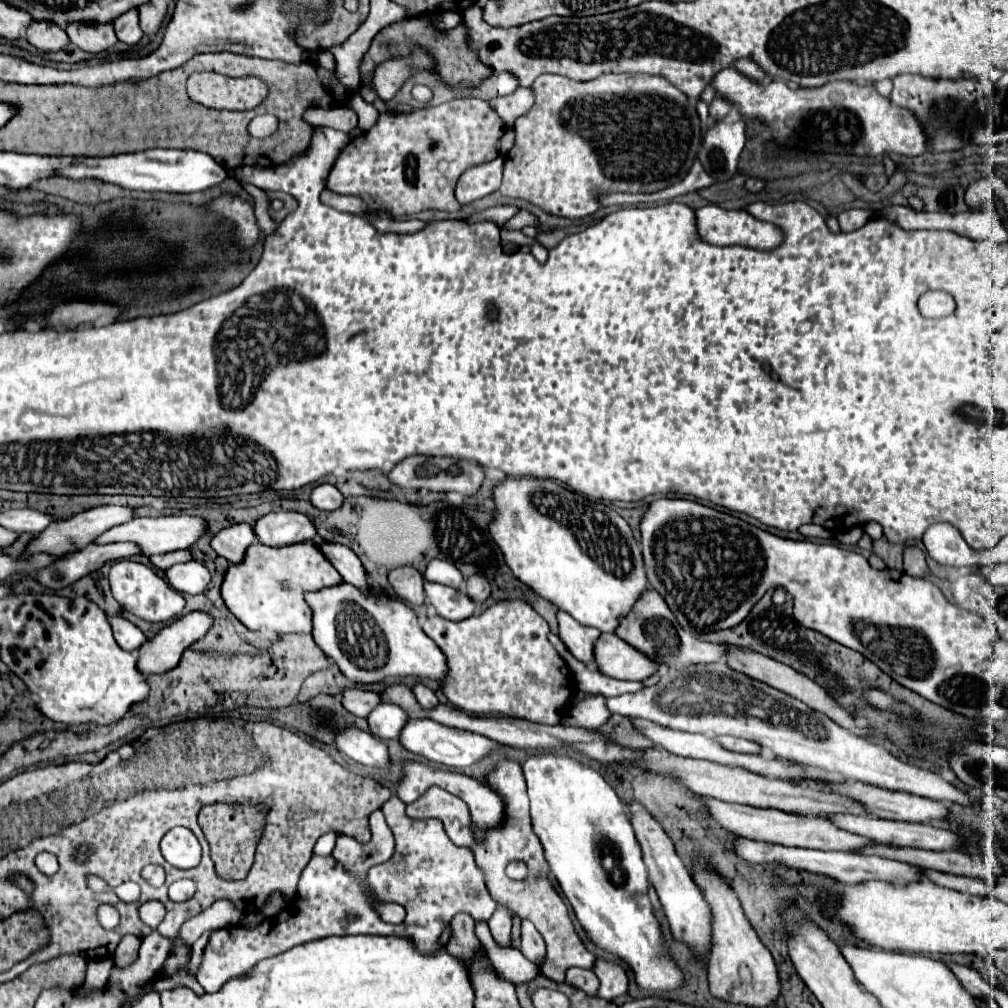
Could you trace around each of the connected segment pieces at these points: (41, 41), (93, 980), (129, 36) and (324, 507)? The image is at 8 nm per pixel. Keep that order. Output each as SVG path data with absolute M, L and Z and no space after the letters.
M33 19L27 27L27 41L41 51L59 51L69 43L69 37L57 23Z
M112 958L89 962L85 982L78 991L81 991L85 995L85 993L90 993L95 989L101 989L107 982L113 966L114 961Z
M137 7L129 9L125 15L121 15L121 19L115 19L115 33L117 33L117 39L127 45L135 45L141 39L143 31L139 27Z
M319 485L311 493L311 503L321 511L335 511L343 505L345 497L333 485Z

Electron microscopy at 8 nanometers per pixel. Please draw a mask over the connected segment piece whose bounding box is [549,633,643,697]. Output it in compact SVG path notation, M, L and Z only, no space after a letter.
M549 633L549 641L557 649L557 653L569 663L569 669L573 671L573 679L583 693L599 693L599 695L605 695L605 697L617 697L617 695L623 695L623 693L639 691L643 687L641 683L635 683L635 681L619 681L619 679L605 677L597 669L591 669L585 663L577 661L555 633Z

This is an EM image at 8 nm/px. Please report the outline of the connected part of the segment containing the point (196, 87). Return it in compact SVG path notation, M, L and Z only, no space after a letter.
M209 71L195 73L187 79L187 93L193 101L199 101L215 109L249 111L255 109L267 97L265 81L259 77L225 77Z

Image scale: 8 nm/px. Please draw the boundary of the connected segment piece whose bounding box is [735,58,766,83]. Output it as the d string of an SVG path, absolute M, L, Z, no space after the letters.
M739 59L735 63L735 68L745 76L759 82L763 82L766 77L765 72L752 59Z

